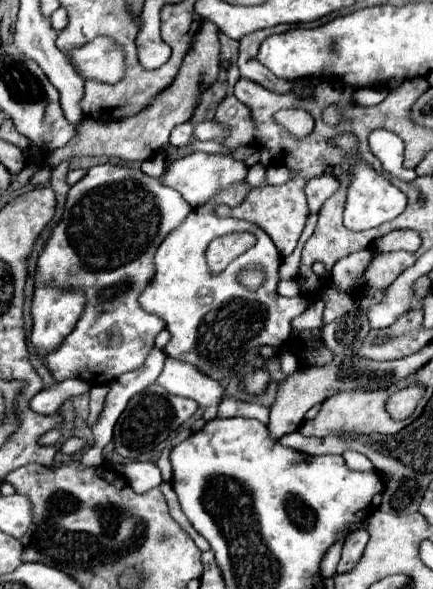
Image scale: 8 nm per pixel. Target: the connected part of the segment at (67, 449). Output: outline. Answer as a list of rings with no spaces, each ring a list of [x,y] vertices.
[[[76,436],[68,439],[60,448],[60,452],[68,456],[74,456],[74,454],[78,454],[82,450],[84,450],[84,442],[80,438],[76,438]]]

